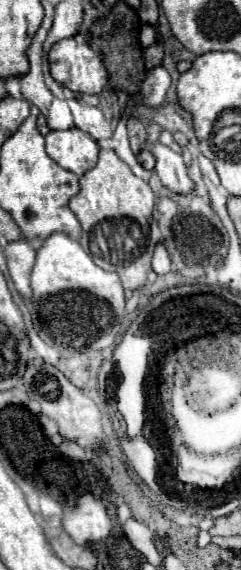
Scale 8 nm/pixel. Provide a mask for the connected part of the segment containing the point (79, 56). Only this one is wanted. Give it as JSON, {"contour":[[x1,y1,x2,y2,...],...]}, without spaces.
{"contour":[[74,37,52,45,48,65,50,75,76,93,100,93,108,83,108,73,98,53,88,43,78,43]]}

